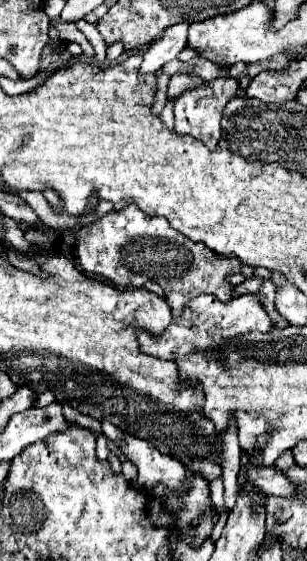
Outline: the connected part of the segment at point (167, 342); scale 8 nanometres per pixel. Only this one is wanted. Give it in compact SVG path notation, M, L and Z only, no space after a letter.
M203 294L193 298L185 308L183 314L179 318L173 318L171 326L161 334L161 336L153 336L147 334L147 330L137 328L137 342L141 352L151 354L155 358L163 358L163 360L171 360L173 354L175 356L187 356L195 350L207 350L211 348L211 342L215 344L215 348L221 344L221 340L237 336L237 334L245 334L249 330L259 330L259 332L271 331L271 320L265 308L261 306L259 298L253 294L243 294L237 298L231 298L229 302L221 302L217 296L211 294Z

